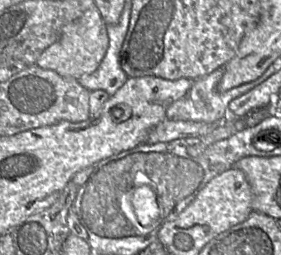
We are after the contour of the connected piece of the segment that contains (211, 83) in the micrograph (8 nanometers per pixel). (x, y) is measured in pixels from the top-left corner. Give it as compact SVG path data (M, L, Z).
M224 67L207 76L193 80L190 90L175 101L166 112L166 118L176 121L224 122L230 119L230 101L256 87L259 78L236 86L226 92L219 92L217 85L224 73Z

